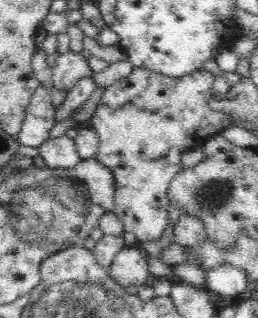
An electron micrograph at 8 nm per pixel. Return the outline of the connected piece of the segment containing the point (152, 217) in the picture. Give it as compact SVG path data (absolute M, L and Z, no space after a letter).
M133 68L126 77L116 80L106 87L101 100L91 116L92 128L100 136L100 150L95 159L108 167L114 174L113 212L123 223L126 232L134 233L138 242L156 241L164 235L168 223L168 189L172 179L182 171L182 155L192 149L196 140L222 133L225 127L234 126L229 115L214 111L208 106L213 75L207 70L184 75L168 77L146 68Z

